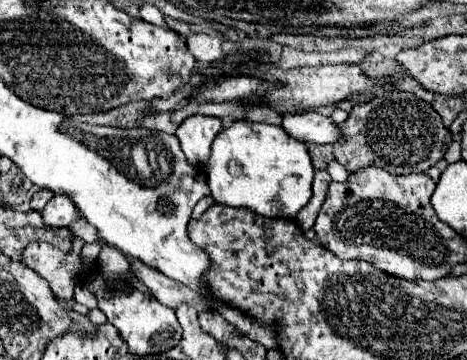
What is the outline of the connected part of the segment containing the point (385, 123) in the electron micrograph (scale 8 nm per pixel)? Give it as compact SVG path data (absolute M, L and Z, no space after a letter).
M399 91L377 95L363 105L355 105L349 119L341 123L341 131L345 133L345 141L333 145L333 155L347 171L377 165L395 175L423 173L441 161L451 145L451 133L441 125L437 111L413 93Z

